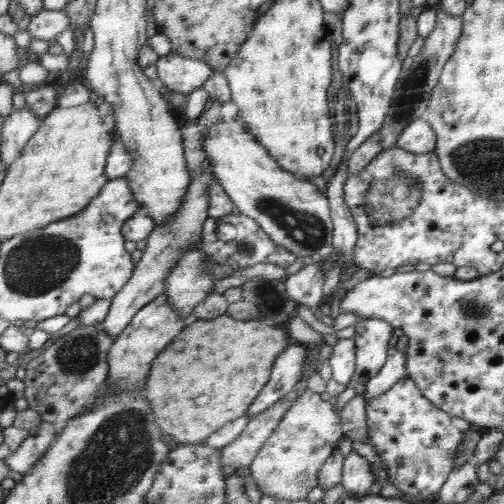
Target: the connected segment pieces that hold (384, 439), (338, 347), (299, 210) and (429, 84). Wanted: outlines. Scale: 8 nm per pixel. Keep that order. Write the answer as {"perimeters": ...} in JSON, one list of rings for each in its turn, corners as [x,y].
{"perimeters":[[[[408,376],[400,378],[396,384],[376,399],[365,401],[366,424],[371,444],[380,460],[385,464],[388,480],[410,496],[416,496],[420,503],[426,496],[440,496],[440,488],[452,472],[460,468],[460,456],[464,456],[464,444],[472,436],[472,422],[463,417],[454,417],[446,410],[436,406],[420,394],[419,386]]],[[[338,339],[332,348],[332,353],[326,362],[330,376],[338,384],[350,385],[352,375],[355,372],[355,356],[357,348],[355,340]]],[[[238,118],[233,123],[215,124],[209,129],[204,150],[217,181],[222,183],[242,214],[257,221],[276,244],[297,257],[312,256],[332,247],[335,227],[330,202],[310,179],[299,178],[285,170]]],[[[436,3],[433,8],[438,15],[438,24],[425,39],[420,54],[414,58],[412,66],[403,70],[402,78],[398,82],[398,90],[395,91],[394,102],[391,103],[391,108],[387,112],[386,122],[374,134],[374,138],[378,139],[383,150],[394,147],[404,130],[416,119],[424,116],[443,67],[446,66],[447,60],[451,59],[459,40],[462,38],[463,18],[461,15],[450,16],[440,3]]]]}

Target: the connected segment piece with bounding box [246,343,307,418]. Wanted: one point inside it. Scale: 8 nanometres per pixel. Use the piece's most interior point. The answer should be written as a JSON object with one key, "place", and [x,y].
{"place":[287,370]}

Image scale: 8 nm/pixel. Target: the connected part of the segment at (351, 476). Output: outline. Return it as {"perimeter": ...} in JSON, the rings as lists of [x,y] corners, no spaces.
{"perimeter":[[[354,450],[345,457],[342,466],[341,483],[345,490],[350,494],[355,492],[366,492],[370,484],[374,482],[374,476],[370,472],[368,460],[362,458]]]}

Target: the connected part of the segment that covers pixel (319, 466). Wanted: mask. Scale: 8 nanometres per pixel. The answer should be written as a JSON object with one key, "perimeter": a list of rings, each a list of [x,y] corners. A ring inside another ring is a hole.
{"perimeter":[[[308,390],[300,396],[299,401],[283,417],[283,421],[276,428],[271,438],[263,444],[263,449],[259,452],[250,465],[248,475],[255,478],[257,487],[268,496],[274,496],[289,501],[302,500],[306,494],[316,486],[316,476],[323,469],[323,465],[331,459],[336,444],[342,440],[342,428],[340,428],[340,418],[332,410],[330,402],[324,402],[314,390]]]}

